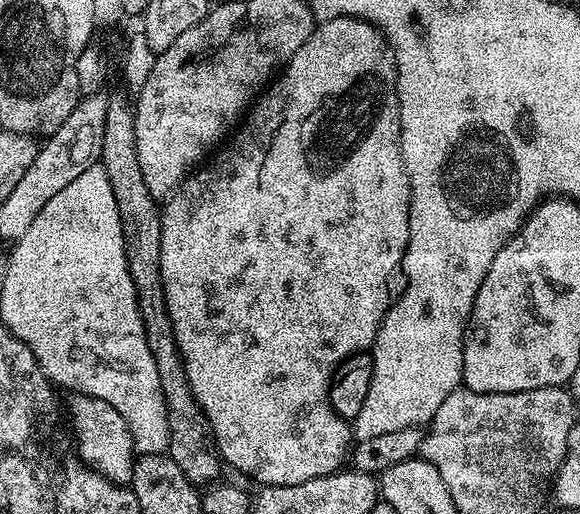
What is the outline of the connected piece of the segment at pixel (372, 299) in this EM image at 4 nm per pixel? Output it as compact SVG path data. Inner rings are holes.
M359 17L329 19L316 24L309 39L297 47L266 92L250 106L230 140L206 164L184 179L162 206L161 279L173 331L177 335L177 347L181 351L193 395L197 395L197 403L201 403L209 419L220 458L226 464L228 461L237 472L259 481L260 486L305 483L336 472L342 466L339 464L348 460L353 445L353 429L346 419L333 411L329 403L329 387L331 377L342 361L354 353L366 353L374 345L377 331L391 308L391 276L400 272L409 243L411 188L403 166L400 135L395 57L383 34Z

